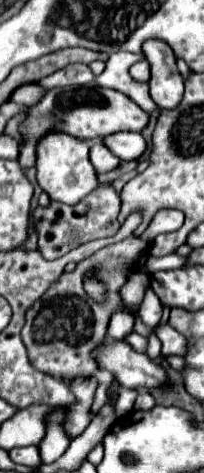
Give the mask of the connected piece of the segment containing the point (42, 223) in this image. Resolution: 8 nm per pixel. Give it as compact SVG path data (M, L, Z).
M100 185L76 207L70 207L58 201L52 201L50 207L38 207L32 213L36 233L38 233L38 251L46 259L58 259L82 243L88 243L100 237L112 237L120 229L118 211L120 211L120 197L110 185Z

